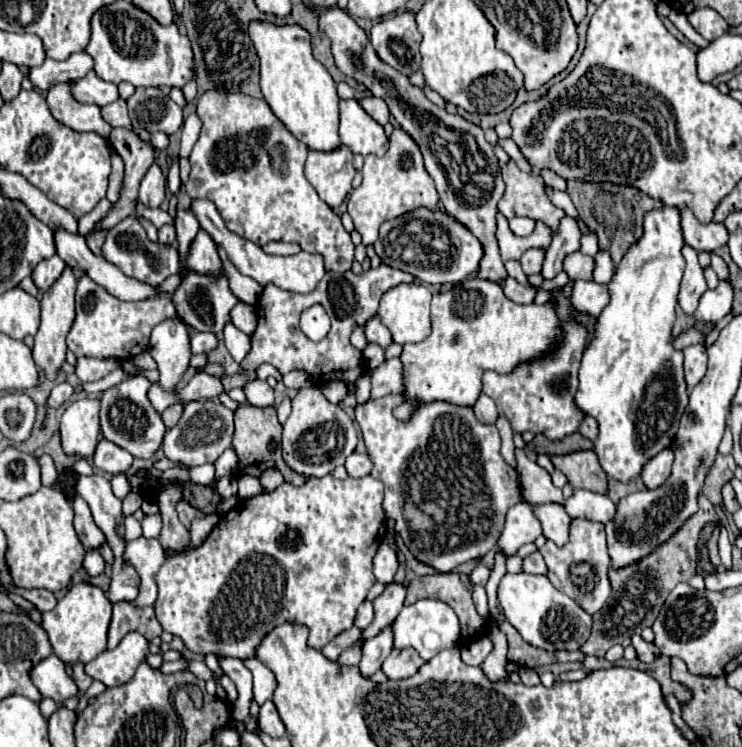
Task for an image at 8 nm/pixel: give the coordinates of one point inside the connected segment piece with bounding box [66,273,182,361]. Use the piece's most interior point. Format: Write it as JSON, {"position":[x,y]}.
{"position":[106,328]}

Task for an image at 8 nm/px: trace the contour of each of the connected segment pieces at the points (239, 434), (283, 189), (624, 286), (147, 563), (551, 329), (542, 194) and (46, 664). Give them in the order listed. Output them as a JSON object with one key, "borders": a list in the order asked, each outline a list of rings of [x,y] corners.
{"borders":[[[[240,405],[238,411],[234,413],[234,441],[232,441],[232,449],[238,455],[238,473],[242,475],[252,475],[252,477],[260,477],[266,469],[276,467],[282,471],[284,479],[290,481],[292,485],[304,485],[308,481],[308,477],[304,475],[296,475],[286,461],[282,459],[282,445],[280,445],[280,437],[282,437],[282,425],[276,419],[276,409],[274,407],[252,407],[252,405]]],[[[204,93],[198,99],[198,117],[202,121],[202,133],[190,153],[192,169],[188,177],[188,195],[214,201],[228,229],[260,247],[268,241],[298,243],[308,253],[324,253],[326,271],[348,271],[354,261],[350,233],[342,227],[340,217],[320,201],[316,189],[304,175],[308,147],[284,127],[268,103],[238,93]]],[[[662,205],[660,209],[650,209],[644,213],[644,233],[636,243],[628,245],[612,281],[608,283],[610,303],[592,325],[592,335],[578,373],[580,389],[576,395],[576,405],[600,425],[594,451],[608,477],[624,483],[640,475],[640,465],[644,465],[648,457],[654,457],[660,453],[660,449],[670,447],[672,437],[676,435],[676,425],[680,423],[680,413],[684,413],[688,405],[688,387],[682,369],[684,357],[682,351],[674,349],[672,345],[672,325],[676,321],[676,303],[684,271],[684,257],[680,253],[682,247],[684,239],[678,207]]],[[[138,537],[138,539],[130,541],[130,543],[126,543],[124,561],[126,561],[126,565],[134,567],[136,573],[138,573],[138,577],[140,577],[138,597],[134,601],[130,601],[130,603],[136,605],[136,607],[154,605],[154,601],[156,601],[154,575],[158,573],[160,565],[166,561],[164,549],[158,543],[158,539]]],[[[466,279],[460,285],[454,285],[446,293],[436,293],[432,297],[432,333],[428,339],[420,343],[406,343],[402,347],[400,361],[404,365],[404,401],[394,407],[394,417],[400,421],[408,421],[418,405],[426,405],[432,401],[446,401],[454,405],[472,407],[482,393],[482,373],[492,369],[496,373],[510,373],[520,361],[532,361],[556,349],[562,337],[560,321],[556,317],[556,305],[552,301],[544,305],[518,305],[504,297],[502,289],[494,281],[486,279]]],[[[500,145],[494,147],[494,153],[496,153],[498,163],[500,163],[502,179],[504,179],[504,183],[506,183],[506,191],[504,191],[502,199],[498,201],[498,211],[504,213],[508,219],[516,213],[516,215],[520,215],[520,217],[532,217],[532,219],[536,219],[536,221],[544,221],[544,223],[546,223],[548,227],[552,227],[552,231],[556,233],[556,225],[558,225],[560,217],[564,217],[564,211],[558,209],[558,207],[554,207],[554,205],[550,203],[550,199],[548,199],[548,195],[546,195],[546,185],[544,185],[542,177],[540,177],[536,171],[534,171],[532,175],[520,171],[520,169],[516,167],[516,163],[506,155],[506,151],[504,151]]],[[[56,655],[40,661],[32,669],[30,675],[32,675],[34,685],[40,689],[40,693],[44,697],[54,699],[56,703],[62,703],[62,701],[78,695],[78,687],[74,683],[74,679],[66,673],[64,663]]]]}

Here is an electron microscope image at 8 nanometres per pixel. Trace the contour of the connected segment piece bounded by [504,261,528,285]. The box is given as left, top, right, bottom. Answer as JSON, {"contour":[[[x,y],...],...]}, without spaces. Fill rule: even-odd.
{"contour":[[[506,261],[504,265],[506,265],[506,271],[508,271],[510,277],[514,277],[520,285],[528,285],[528,279],[526,279],[526,275],[524,275],[524,271],[522,271],[518,261]]]}

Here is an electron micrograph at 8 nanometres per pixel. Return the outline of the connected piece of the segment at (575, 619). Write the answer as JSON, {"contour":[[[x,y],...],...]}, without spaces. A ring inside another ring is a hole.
{"contour":[[[506,573],[498,585],[498,603],[508,623],[522,635],[522,639],[534,647],[548,651],[576,651],[590,635],[592,617],[576,605],[574,599],[558,591],[546,575]]]}

